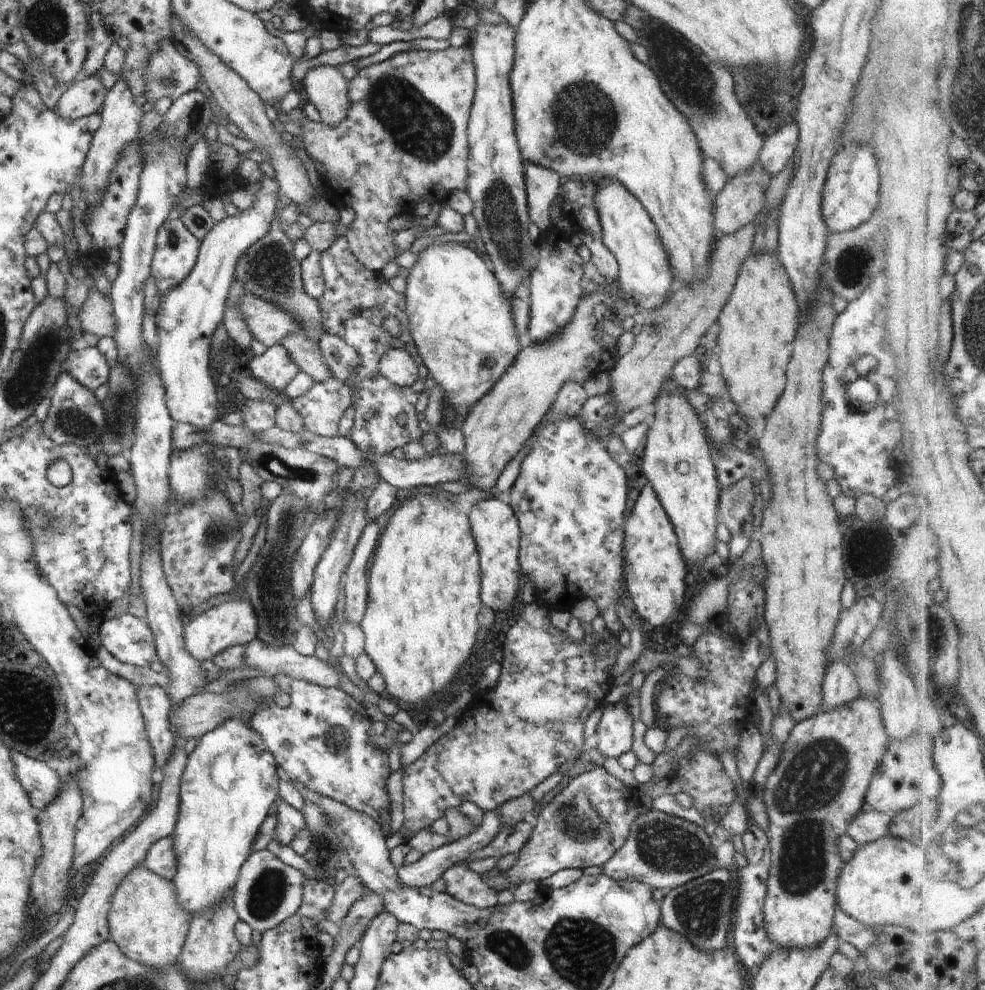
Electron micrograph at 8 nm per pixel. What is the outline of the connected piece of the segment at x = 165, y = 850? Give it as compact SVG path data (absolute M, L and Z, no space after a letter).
M162 838L154 842L141 865L156 876L172 881L176 876L176 854L172 848L172 838Z

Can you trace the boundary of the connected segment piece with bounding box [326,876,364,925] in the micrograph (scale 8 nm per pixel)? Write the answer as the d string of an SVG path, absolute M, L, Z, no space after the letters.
M349 876L341 883L337 882L332 906L326 910L326 920L340 925L352 904L360 900L363 891L364 884L356 876Z

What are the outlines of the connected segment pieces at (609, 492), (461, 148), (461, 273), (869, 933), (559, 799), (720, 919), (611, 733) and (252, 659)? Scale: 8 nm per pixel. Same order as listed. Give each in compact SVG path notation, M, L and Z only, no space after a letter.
M569 416L567 418L559 417L544 418L544 423L538 426L532 437L529 439L528 454L522 458L522 464L520 464L520 476L518 480L514 482L514 486L510 490L510 508L514 512L514 516L519 524L521 530L520 545L518 550L518 564L522 568L526 582L531 583L536 593L536 600L534 602L539 603L543 607L551 610L571 610L576 602L584 600L583 598L592 599L597 608L598 616L604 619L606 629L610 634L615 637L619 637L624 629L622 622L616 612L616 605L625 603L628 601L629 593L626 589L624 581L623 559L624 559L624 538L625 538L625 522L624 511L626 510L626 500L628 493L628 486L626 485L627 479L624 467L620 467L620 464L616 463L616 460L612 459L612 456L606 452L605 444L603 440L598 440L589 428L585 425L585 421L578 416Z
M467 46L461 49L455 49L454 47L448 47L446 50L433 52L412 50L404 53L394 54L392 58L385 62L374 64L368 67L364 67L357 72L356 76L347 82L348 99L350 100L350 110L348 110L348 116L346 120L342 122L340 127L327 128L326 126L316 124L310 121L301 107L297 107L294 110L288 112L291 122L299 122L301 127L301 136L303 138L304 146L307 154L312 160L316 162L322 162L327 172L327 178L334 178L338 184L342 184L342 190L346 190L346 196L350 196L354 202L348 202L352 208L358 208L360 206L366 206L366 214L364 216L358 216L354 218L354 222L350 226L343 228L344 240L348 242L350 252L356 260L373 272L381 272L381 270L389 263L394 263L396 258L402 254L402 250L395 248L395 236L396 233L390 230L388 222L391 218L398 215L411 214L411 210L420 201L427 201L428 203L441 202L445 203L450 193L453 190L464 191L468 188L468 156L469 145L467 138L467 128L469 124L469 118L471 114L471 108L473 104L474 94L476 89L476 78L474 72L474 64L472 62L470 53L467 50Z
M434 242L422 250L418 262L410 270L407 283L406 310L416 350L436 386L442 389L444 406L463 416L508 372L527 341L516 332L512 299L504 294L494 272L487 268L475 248L458 242Z
M838 907L834 914L832 932L839 937L841 942L852 944L859 952L866 951L870 944L876 942L872 928L854 920Z
M603 767L586 772L563 788L549 804L542 807L534 823L532 834L526 845L520 850L516 864L508 870L500 872L508 878L511 887L516 887L522 882L542 882L559 870L572 869L584 871L592 866L603 866L626 842L630 832L630 824L636 820L642 810L640 792L637 788L626 786L620 780L609 774Z
M732 868L716 869L697 880L692 880L679 888L670 890L664 899L659 901L661 925L676 934L682 934L694 948L708 954L722 950L728 944L732 914L738 900L738 880Z
M624 702L605 703L604 714L598 723L596 748L605 758L618 758L631 751L633 719L630 707Z
M255 639L246 644L244 654L245 668L259 669L266 675L286 674L296 680L313 683L323 688L340 689L340 674L327 662L316 657L299 654L287 644L285 646L266 646L262 640Z

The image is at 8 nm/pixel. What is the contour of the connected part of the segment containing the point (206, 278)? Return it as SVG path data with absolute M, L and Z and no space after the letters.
M264 176L258 189L258 193L254 199L253 205L247 210L240 210L238 214L224 218L214 224L212 230L201 241L199 254L196 265L186 280L180 286L172 288L170 292L157 297L156 312L154 315L155 326L159 331L160 349L155 353L157 356L156 366L164 384L166 405L170 417L174 422L186 423L194 428L206 430L210 424L218 418L219 400L216 396L211 372L209 371L208 362L210 362L210 344L212 344L212 336L214 330L223 322L224 308L226 308L226 300L228 300L228 292L232 288L232 282L236 276L236 264L238 258L242 256L242 252L246 252L250 246L253 246L264 238L270 232L271 222L275 218L275 210L279 202L281 193L279 185L274 179Z

